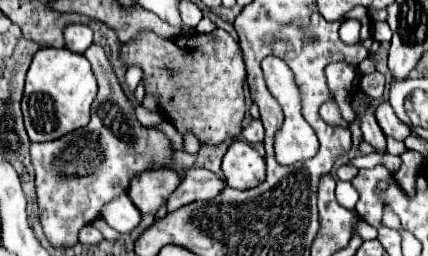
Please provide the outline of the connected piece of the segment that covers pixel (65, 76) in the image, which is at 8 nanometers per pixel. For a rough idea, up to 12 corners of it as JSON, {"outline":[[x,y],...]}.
{"outline":[[41,48],[23,118],[31,142],[85,126],[97,82],[83,54]]}

